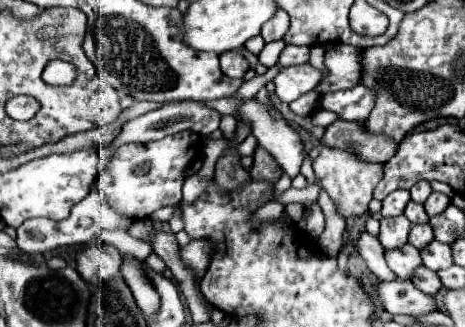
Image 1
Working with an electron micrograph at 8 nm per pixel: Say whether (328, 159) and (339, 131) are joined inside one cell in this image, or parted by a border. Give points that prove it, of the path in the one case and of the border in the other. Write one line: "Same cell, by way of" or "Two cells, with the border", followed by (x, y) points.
Two cells, with the border (321, 144), (336, 149), (343, 149), (344, 151), (349, 151), (351, 154), (359, 156), (359, 158), (363, 162), (383, 164)

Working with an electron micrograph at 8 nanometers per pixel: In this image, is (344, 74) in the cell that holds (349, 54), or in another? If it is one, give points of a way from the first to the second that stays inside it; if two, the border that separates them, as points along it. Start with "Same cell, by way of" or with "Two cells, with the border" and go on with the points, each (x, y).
Same cell, by way of (346, 64)

